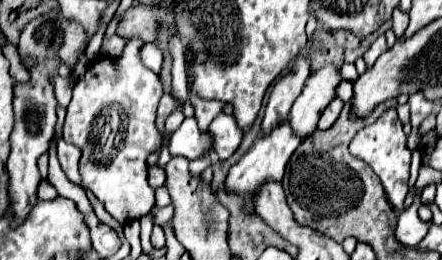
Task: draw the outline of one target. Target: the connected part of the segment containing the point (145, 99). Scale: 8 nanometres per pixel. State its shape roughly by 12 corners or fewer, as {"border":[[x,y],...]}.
{"border":[[132,37],[76,81],[64,141],[128,223],[154,207],[162,83]]}

